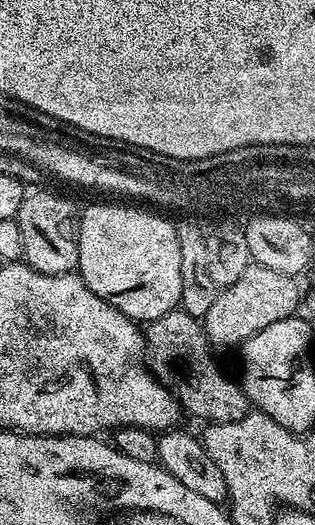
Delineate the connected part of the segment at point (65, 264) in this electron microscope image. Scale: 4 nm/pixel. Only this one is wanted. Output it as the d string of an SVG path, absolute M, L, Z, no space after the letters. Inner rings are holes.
M30 190L23 197L16 217L21 238L21 259L28 267L44 275L67 275L77 271L79 207L53 191Z

